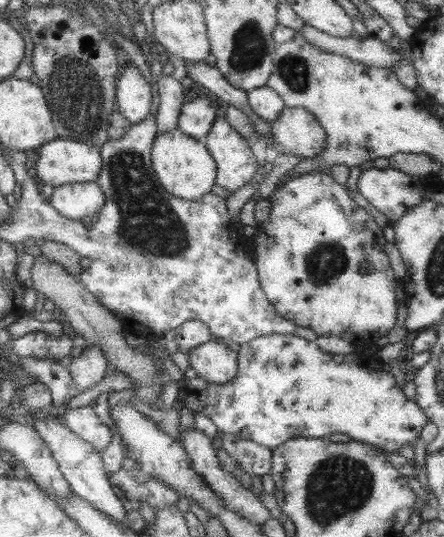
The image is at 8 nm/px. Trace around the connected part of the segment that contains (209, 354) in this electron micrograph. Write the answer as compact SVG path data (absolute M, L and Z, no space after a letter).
M211 340L188 353L191 368L207 382L225 384L237 376L238 353L220 340Z

